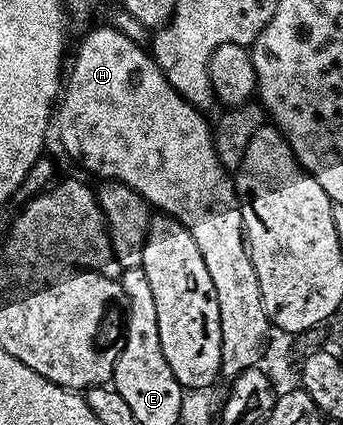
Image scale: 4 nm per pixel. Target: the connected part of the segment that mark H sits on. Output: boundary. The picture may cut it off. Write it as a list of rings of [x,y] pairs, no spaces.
[[[110,25],[95,28],[80,41],[75,64],[72,67],[70,64],[57,103],[59,143],[67,150],[69,158],[76,159],[85,170],[103,175],[101,177],[104,180],[115,180],[131,187],[160,212],[183,211],[181,222],[189,229],[193,241],[197,241],[205,269],[209,269],[209,277],[213,277],[213,289],[217,289],[223,342],[219,374],[224,380],[227,378],[227,381],[231,381],[242,371],[260,366],[260,359],[267,347],[269,324],[261,305],[257,273],[245,246],[243,214],[238,202],[232,199],[235,181],[218,159],[212,128],[209,123],[207,127],[203,115],[200,108],[187,103],[172,89],[162,69],[140,44],[134,43]]]

